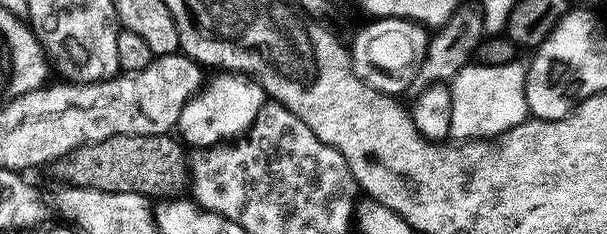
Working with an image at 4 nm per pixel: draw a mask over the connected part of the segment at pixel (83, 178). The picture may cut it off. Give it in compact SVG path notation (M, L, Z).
M170 134L165 135L118 135L109 137L105 141L90 143L84 147L73 149L64 159L60 159L57 164L57 170L64 175L68 184L77 187L88 187L98 191L108 191L109 193L121 193L122 195L138 195L148 197L147 195L163 195L159 197L175 197L180 194L179 186L192 186L191 165L189 155L183 152L185 150L182 142L171 140Z

